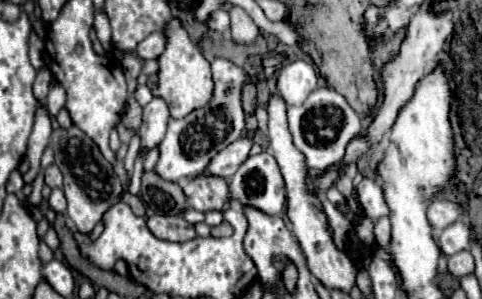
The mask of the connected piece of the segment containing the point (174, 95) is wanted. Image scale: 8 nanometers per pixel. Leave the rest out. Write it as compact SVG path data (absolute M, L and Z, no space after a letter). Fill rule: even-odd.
M171 18L163 26L163 34L165 34L165 50L157 58L161 62L161 76L159 76L159 88L155 94L165 98L173 118L183 118L191 110L201 108L203 104L207 104L207 100L211 100L211 92L213 92L211 68L209 68L209 62L199 52L199 48L189 40L187 30L177 18Z

